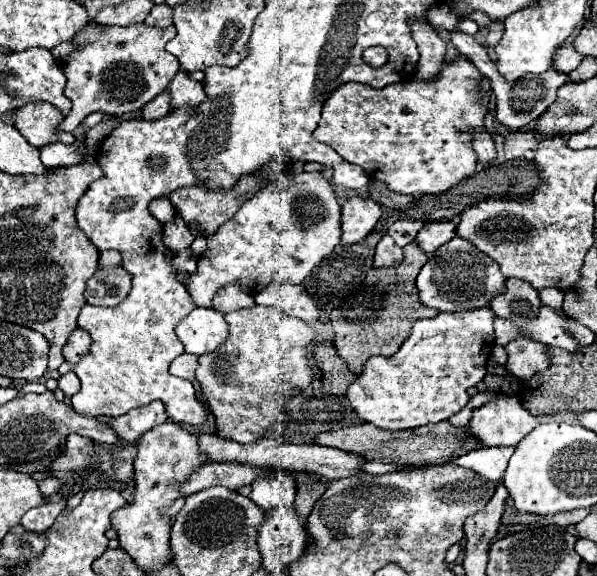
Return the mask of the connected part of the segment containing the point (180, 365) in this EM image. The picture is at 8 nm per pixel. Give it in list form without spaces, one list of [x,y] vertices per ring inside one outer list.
[[[180,354],[180,356],[170,364],[169,371],[176,377],[192,381],[194,380],[196,366],[198,366],[198,356],[192,356],[192,354]]]

